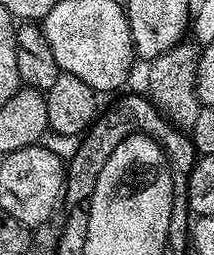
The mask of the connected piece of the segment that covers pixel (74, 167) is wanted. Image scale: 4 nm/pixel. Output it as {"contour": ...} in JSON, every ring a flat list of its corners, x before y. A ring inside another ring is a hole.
{"contour":[[146,95,143,96,123,96,111,109,100,111,96,115,90,128,87,129,86,139,82,141,80,146,80,156,75,156,65,168,65,180,68,185,71,184,87,184,90,185,97,178,97,174,101,174,101,166,105,166,105,158,109,158,111,149,117,146,119,140,125,139,126,136,132,135,136,130,144,124,144,129,149,130,149,135,158,140,160,148,167,156,167,165,171,168,173,174,173,182,176,189,186,189,187,179,193,170,197,153,190,135,184,129,175,127]]}

